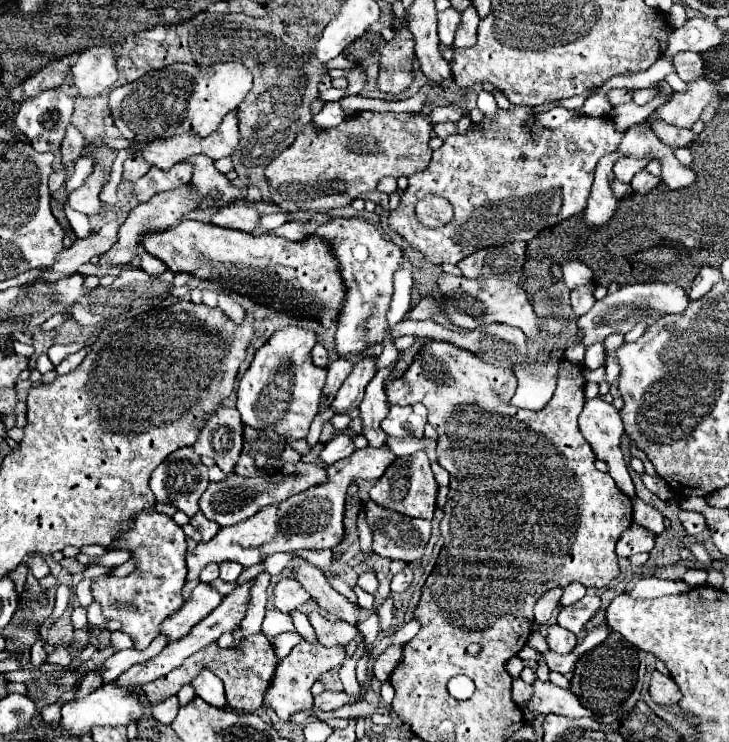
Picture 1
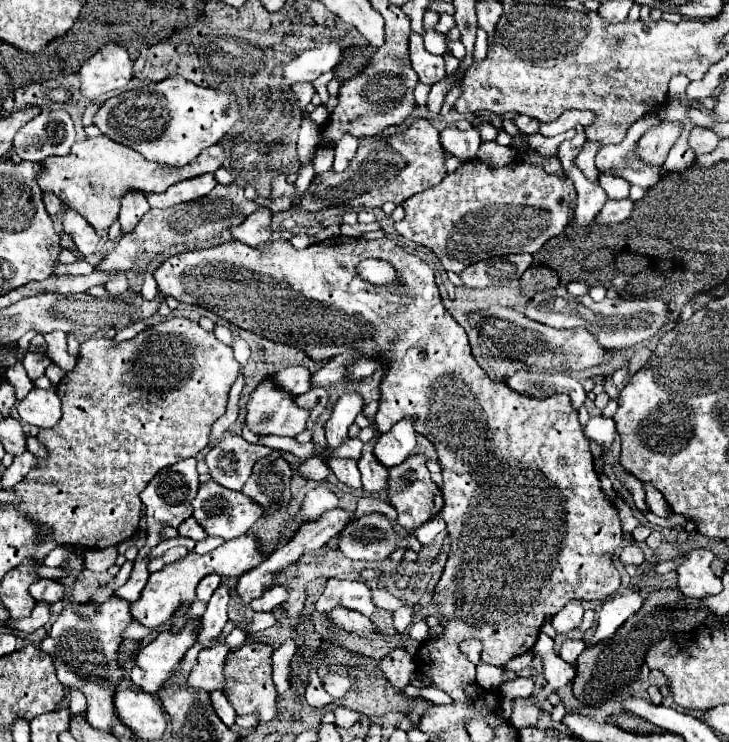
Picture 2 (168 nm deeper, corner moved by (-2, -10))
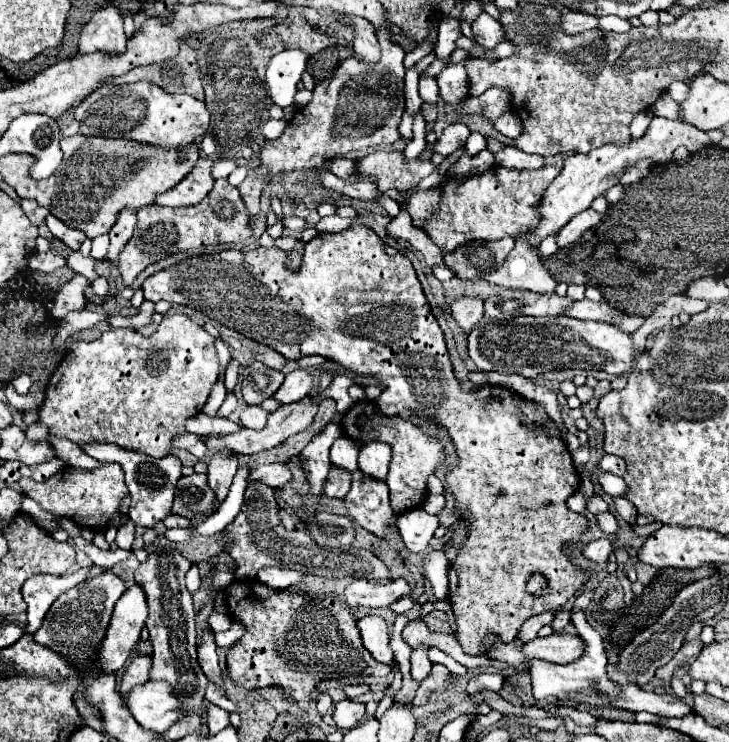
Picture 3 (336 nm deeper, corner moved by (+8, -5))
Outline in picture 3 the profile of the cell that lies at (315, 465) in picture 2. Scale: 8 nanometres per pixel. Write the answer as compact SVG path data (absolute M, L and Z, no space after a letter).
M272 463L272 465L258 465L250 469L248 483L264 483L268 487L282 487L290 481L290 469L284 463Z

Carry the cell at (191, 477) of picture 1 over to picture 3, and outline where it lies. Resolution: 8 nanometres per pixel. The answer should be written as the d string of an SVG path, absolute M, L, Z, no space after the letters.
M80 443L80 449L98 459L100 463L118 463L124 471L124 477L126 477L126 487L128 487L128 495L130 495L130 519L148 529L148 527L154 527L158 521L162 521L168 513L170 513L170 507L172 507L172 495L174 495L174 489L176 489L176 483L178 479L182 477L182 463L172 457L172 455L166 455L162 459L156 459L156 457L150 457L150 455L144 455L140 451L134 451L134 449L124 449L124 447L118 447L118 445L112 445L112 443Z

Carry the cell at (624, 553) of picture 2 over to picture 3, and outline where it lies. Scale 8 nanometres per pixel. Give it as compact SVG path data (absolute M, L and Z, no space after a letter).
M598 539L598 541L590 541L588 545L582 545L580 547L580 553L588 559L588 561L594 561L594 563L606 563L608 561L608 555L612 553L612 543L610 539Z

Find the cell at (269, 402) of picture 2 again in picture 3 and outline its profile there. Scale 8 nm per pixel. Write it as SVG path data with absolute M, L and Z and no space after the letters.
M248 405L248 407L242 411L242 415L240 415L242 425L248 427L248 429L256 429L256 431L264 429L266 419L268 419L268 411L264 411L264 409L258 407L258 405Z

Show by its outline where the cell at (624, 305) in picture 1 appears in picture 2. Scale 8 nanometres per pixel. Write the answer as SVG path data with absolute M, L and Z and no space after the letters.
M556 286L552 290L544 290L536 294L524 308L524 314L536 322L542 322L552 328L576 328L582 326L596 336L598 344L604 350L626 350L636 344L642 344L658 334L664 334L668 328L674 328L676 320L670 318L668 300L664 298L604 298L602 302L594 302L590 296L570 296L564 286Z

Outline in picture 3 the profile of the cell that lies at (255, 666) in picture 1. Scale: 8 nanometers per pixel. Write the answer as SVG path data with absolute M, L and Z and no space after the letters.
M256 577L230 583L224 589L224 599L228 615L246 628L240 641L226 653L228 675L244 689L276 685L284 689L286 695L292 695L300 709L306 711L312 701L312 691L320 681L358 675L386 677L392 671L366 651L356 617L344 603L328 603L332 619L324 619L324 615L320 615L320 597L288 589L270 589Z

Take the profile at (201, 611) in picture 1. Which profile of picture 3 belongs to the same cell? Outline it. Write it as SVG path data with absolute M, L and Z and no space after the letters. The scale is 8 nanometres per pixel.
M138 655L136 659L132 659L132 663L126 667L126 671L122 675L122 681L120 681L120 695L122 697L126 697L132 691L132 687L142 685L150 679L148 677L150 665L152 665L152 661L146 655Z

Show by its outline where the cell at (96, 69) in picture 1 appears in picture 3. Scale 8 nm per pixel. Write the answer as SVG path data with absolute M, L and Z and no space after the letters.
M108 5L92 15L92 19L82 27L80 53L108 51L120 53L126 47L126 35L122 29L122 15L116 5Z

